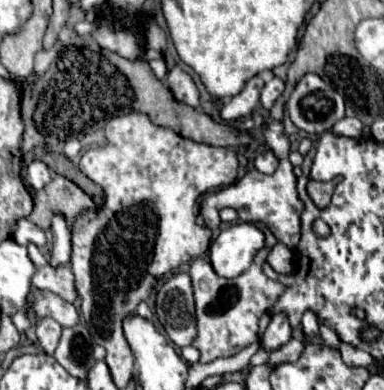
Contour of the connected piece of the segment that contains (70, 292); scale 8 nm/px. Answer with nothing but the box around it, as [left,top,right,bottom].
[27,245,77,303]

